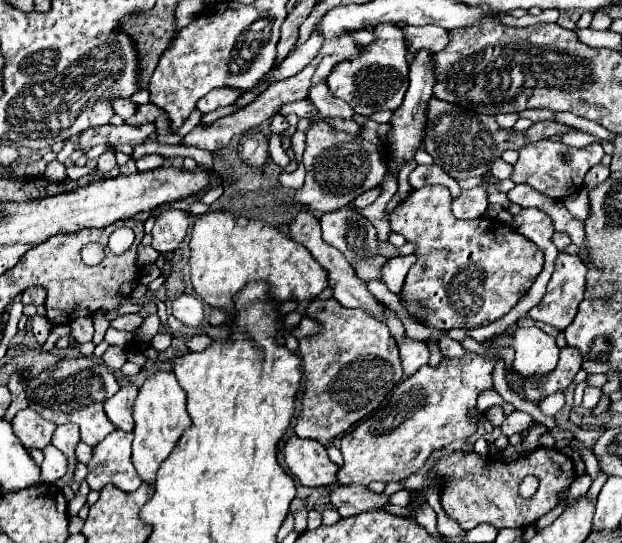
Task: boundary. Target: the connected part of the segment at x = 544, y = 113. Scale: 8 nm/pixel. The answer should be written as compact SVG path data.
M524 110L520 116L522 118L530 118L532 122L538 122L538 120L554 120L554 114L550 110Z

